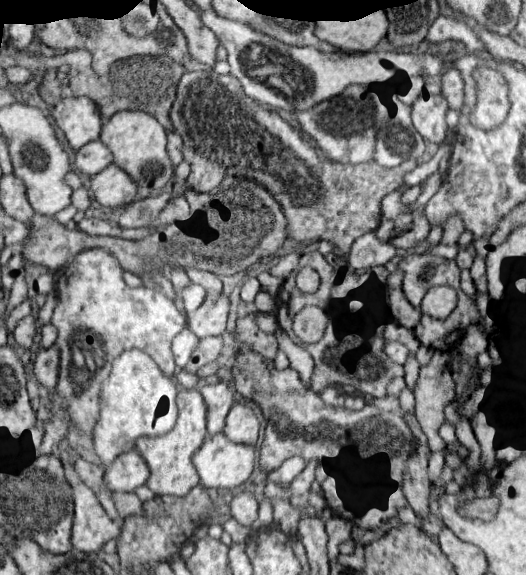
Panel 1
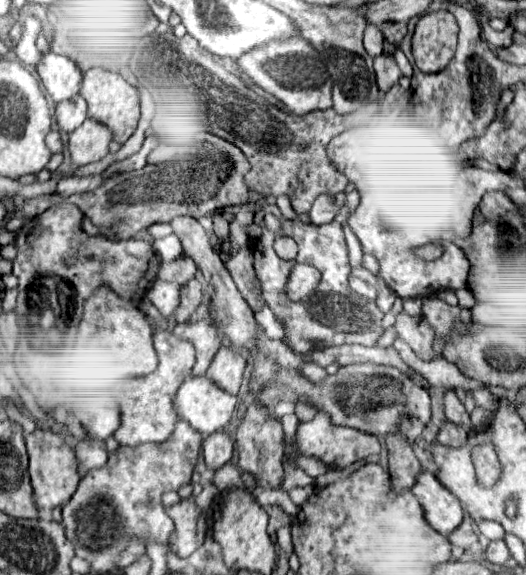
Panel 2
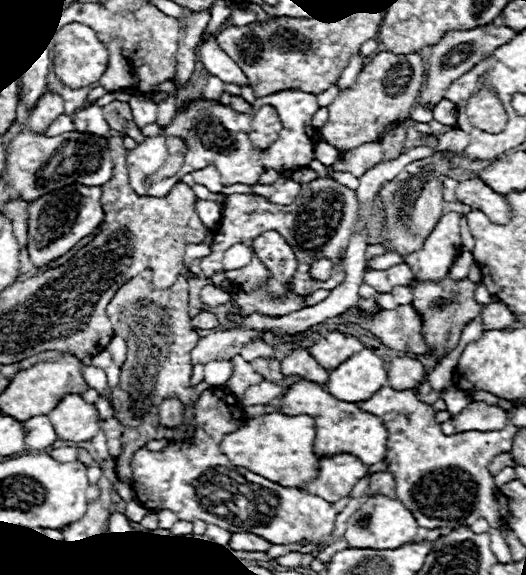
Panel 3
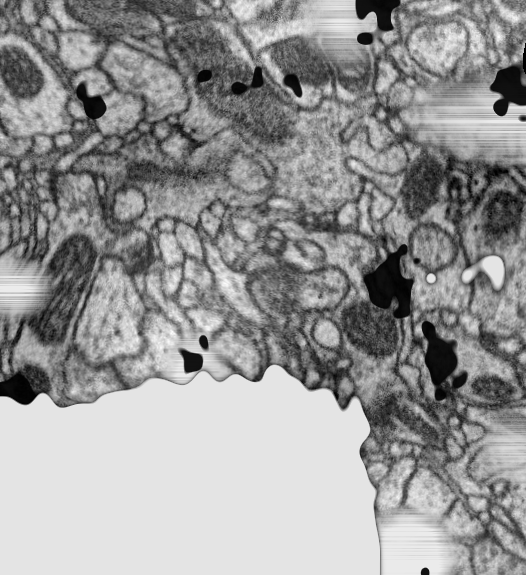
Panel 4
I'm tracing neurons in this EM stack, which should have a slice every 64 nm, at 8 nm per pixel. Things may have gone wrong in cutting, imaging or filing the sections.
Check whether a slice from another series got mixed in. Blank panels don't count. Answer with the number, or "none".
none

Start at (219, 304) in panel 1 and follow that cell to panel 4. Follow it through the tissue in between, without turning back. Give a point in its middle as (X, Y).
(171, 279)

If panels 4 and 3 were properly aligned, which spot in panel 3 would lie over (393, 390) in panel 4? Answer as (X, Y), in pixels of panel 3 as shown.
(388, 195)

